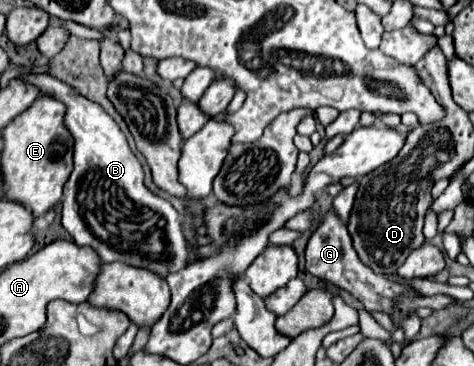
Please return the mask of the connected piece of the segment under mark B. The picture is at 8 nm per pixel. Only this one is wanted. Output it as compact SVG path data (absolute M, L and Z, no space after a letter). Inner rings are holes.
M25 72L19 80L39 88L41 96L51 96L67 106L65 128L75 140L73 172L63 190L63 226L77 246L89 246L101 262L121 260L139 268L149 268L159 276L177 272L189 260L185 234L177 210L143 184L143 168L131 152L117 122L93 100L79 94L67 82L49 72Z

